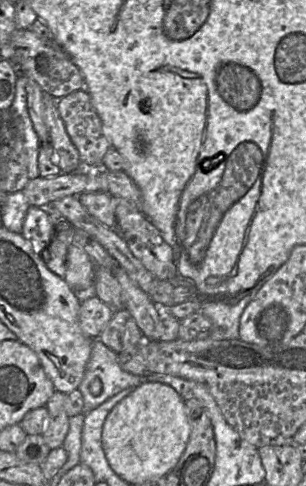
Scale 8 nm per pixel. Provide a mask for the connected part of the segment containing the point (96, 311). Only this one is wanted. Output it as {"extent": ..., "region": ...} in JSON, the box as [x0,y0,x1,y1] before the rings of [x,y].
{"extent":[79,296,114,338],"region":[[[98,296],[81,302],[79,324],[82,332],[90,338],[99,338],[114,314],[114,310]]]}

